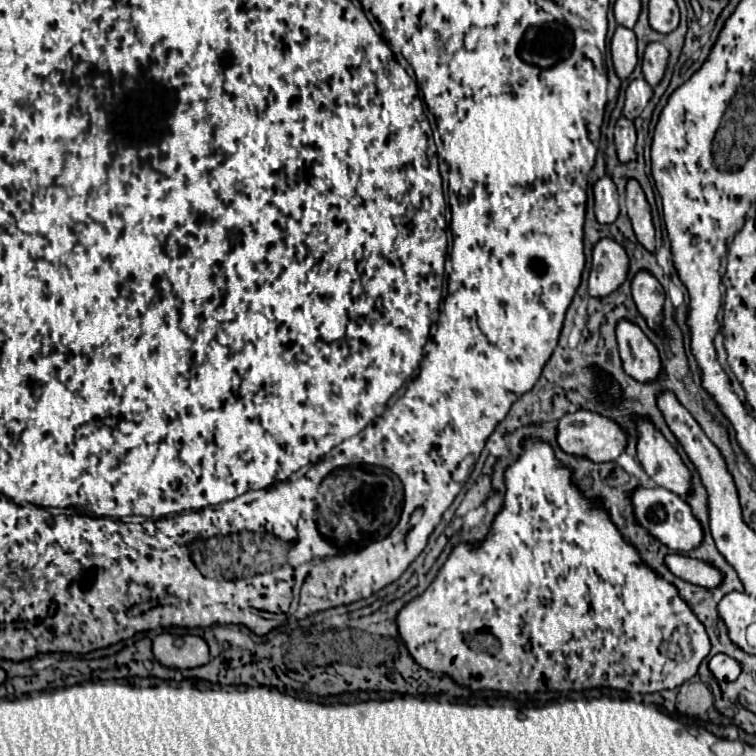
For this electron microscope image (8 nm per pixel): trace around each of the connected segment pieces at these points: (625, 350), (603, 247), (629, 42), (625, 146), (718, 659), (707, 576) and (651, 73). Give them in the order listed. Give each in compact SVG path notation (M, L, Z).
M619 320L615 334L619 342L623 370L639 382L655 380L661 370L661 358L653 342L643 334L643 330L629 320Z
M601 238L593 246L593 264L589 272L589 296L603 298L619 288L627 276L629 258L623 246L611 238Z
M617 26L611 38L611 60L621 80L625 80L633 72L637 64L637 40L633 30Z
M623 116L615 124L615 148L621 162L629 162L635 154L635 126Z
M715 654L709 660L709 670L717 680L733 682L741 674L741 666L727 654Z
M667 554L663 558L665 566L681 580L691 582L691 584L699 584L703 588L717 588L721 584L721 572L717 568L713 568L707 562L689 558L689 556L681 556L681 554Z
M651 42L645 48L643 62L641 62L641 70L643 70L645 80L651 86L657 86L659 80L663 78L665 68L667 68L667 60L669 60L669 50L661 42Z

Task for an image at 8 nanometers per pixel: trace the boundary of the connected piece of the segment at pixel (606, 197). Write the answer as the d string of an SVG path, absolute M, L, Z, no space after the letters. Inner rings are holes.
M609 176L601 178L593 186L595 196L595 218L599 224L611 224L615 222L619 214L619 200L617 200L617 188Z

